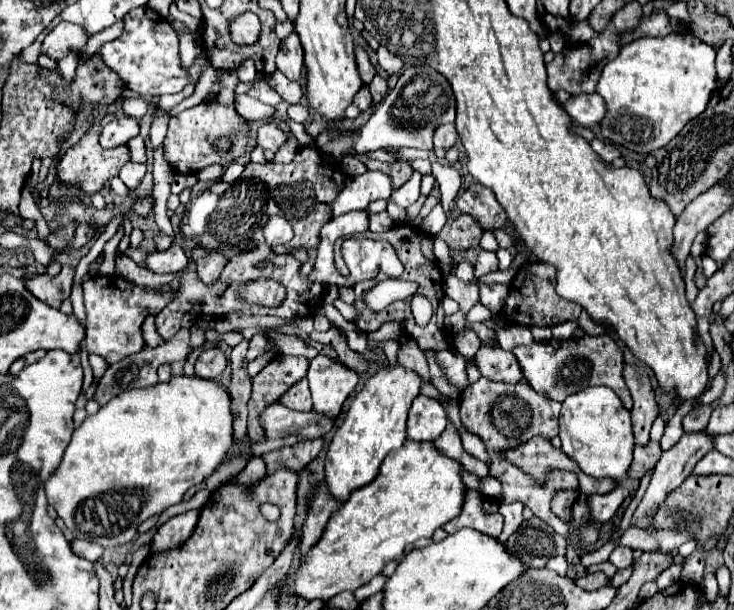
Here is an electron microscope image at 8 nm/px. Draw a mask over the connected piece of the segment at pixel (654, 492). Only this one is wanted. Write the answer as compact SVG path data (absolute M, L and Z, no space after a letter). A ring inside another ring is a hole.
M698 431L698 433L684 433L684 435L680 437L680 441L678 441L672 449L664 451L664 453L662 453L662 455L664 455L662 461L658 461L658 467L656 467L656 471L654 471L654 475L652 475L652 481L650 481L650 485L648 485L648 491L646 491L644 499L640 501L636 513L634 513L632 525L634 525L634 527L640 527L640 529L646 529L646 511L654 511L654 507L658 507L658 503L662 503L662 495L666 495L666 491L672 491L674 487L678 487L678 483L682 483L682 479L686 479L686 477L692 473L694 465L696 465L708 451L712 451L712 449L714 449L714 435L708 433L708 431Z

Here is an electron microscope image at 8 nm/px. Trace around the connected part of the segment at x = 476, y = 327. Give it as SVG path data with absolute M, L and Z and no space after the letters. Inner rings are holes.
M476 323L474 325L467 324L466 326L473 329L482 341L490 340L493 342L497 342L495 332L489 329L488 327L486 327L484 324Z

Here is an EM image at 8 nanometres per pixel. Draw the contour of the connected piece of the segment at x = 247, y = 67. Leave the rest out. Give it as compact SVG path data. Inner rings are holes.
M246 59L238 69L236 69L240 81L252 81L254 75L256 75L256 67L254 67L254 61L252 59Z

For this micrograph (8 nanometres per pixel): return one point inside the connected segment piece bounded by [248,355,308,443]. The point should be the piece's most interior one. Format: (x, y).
(283, 371)

